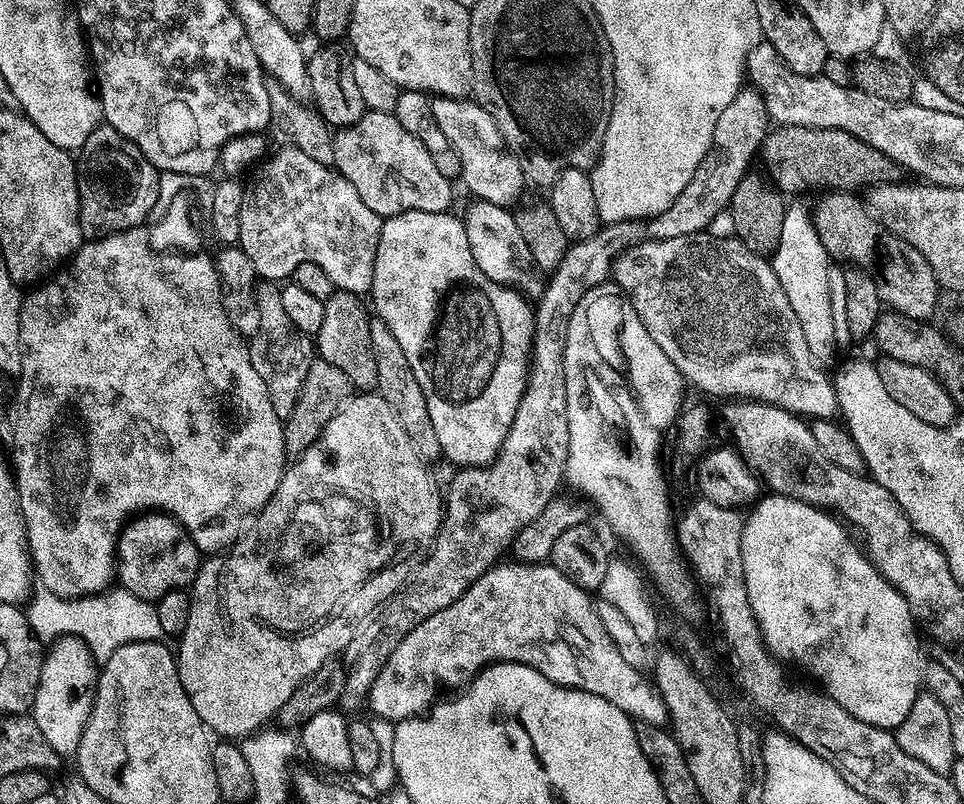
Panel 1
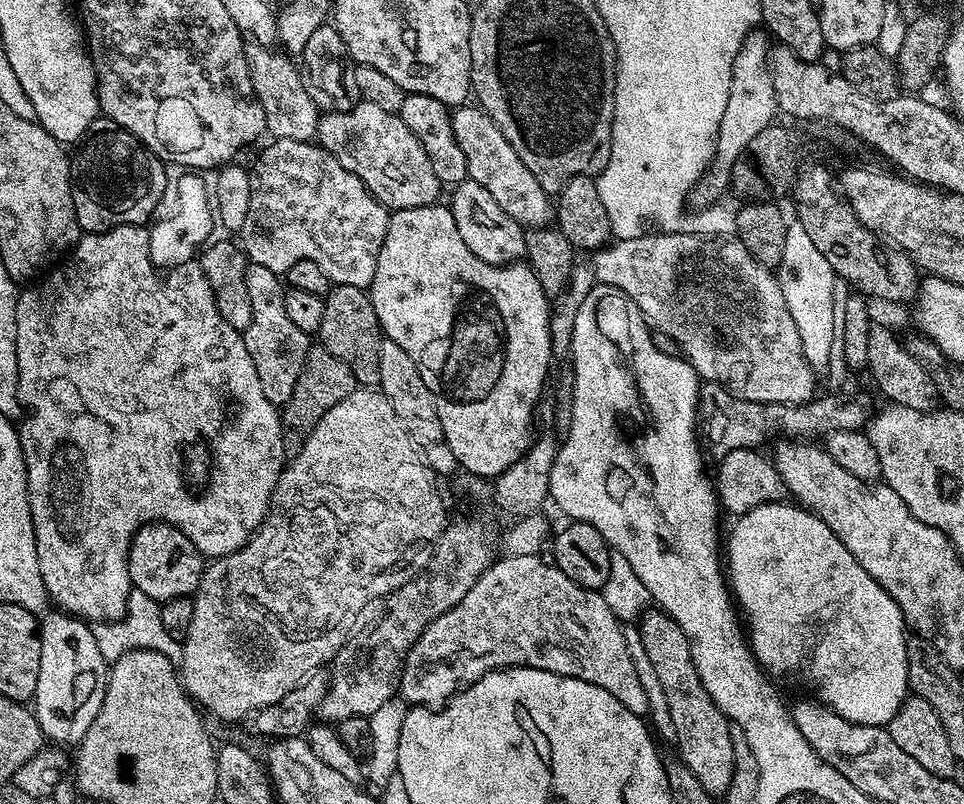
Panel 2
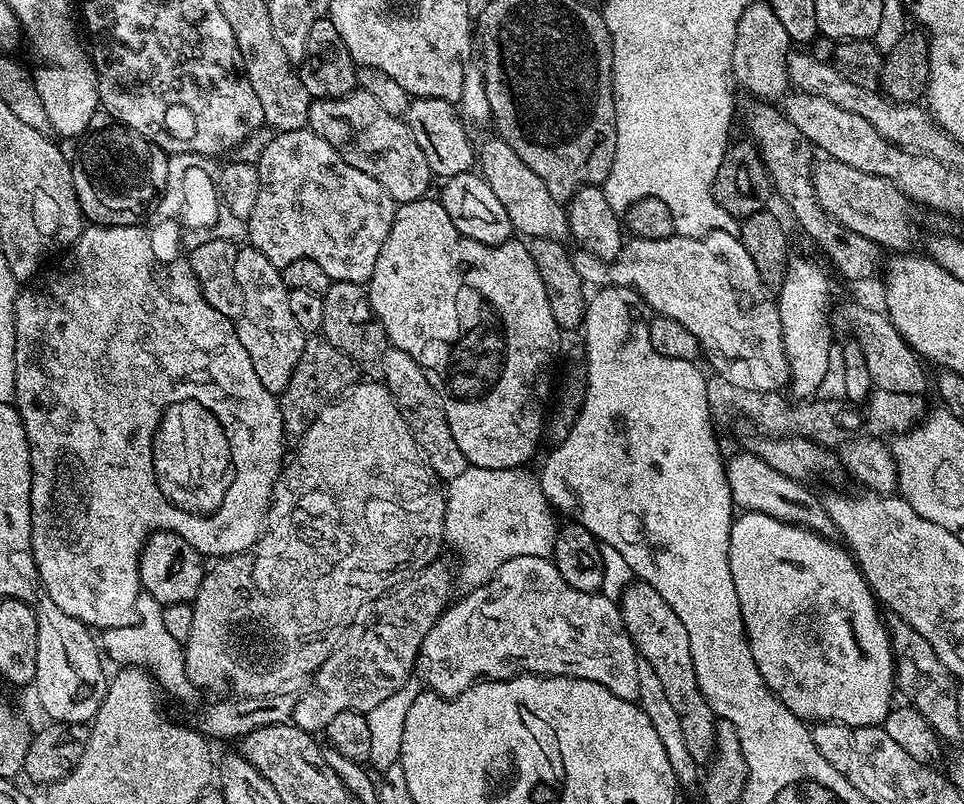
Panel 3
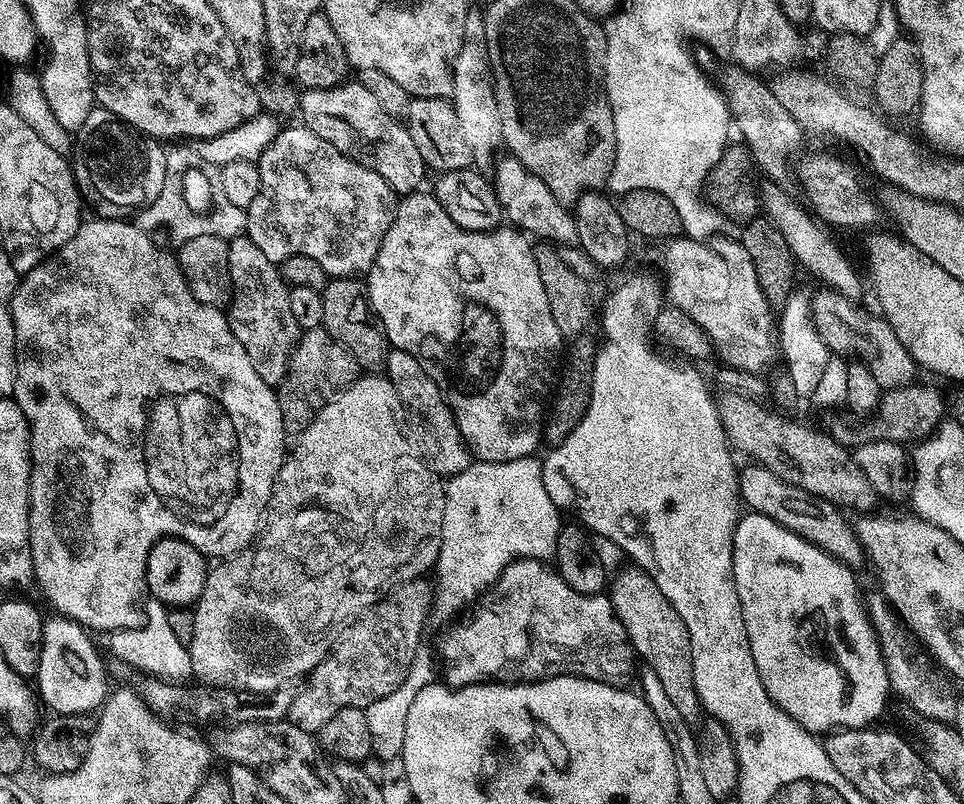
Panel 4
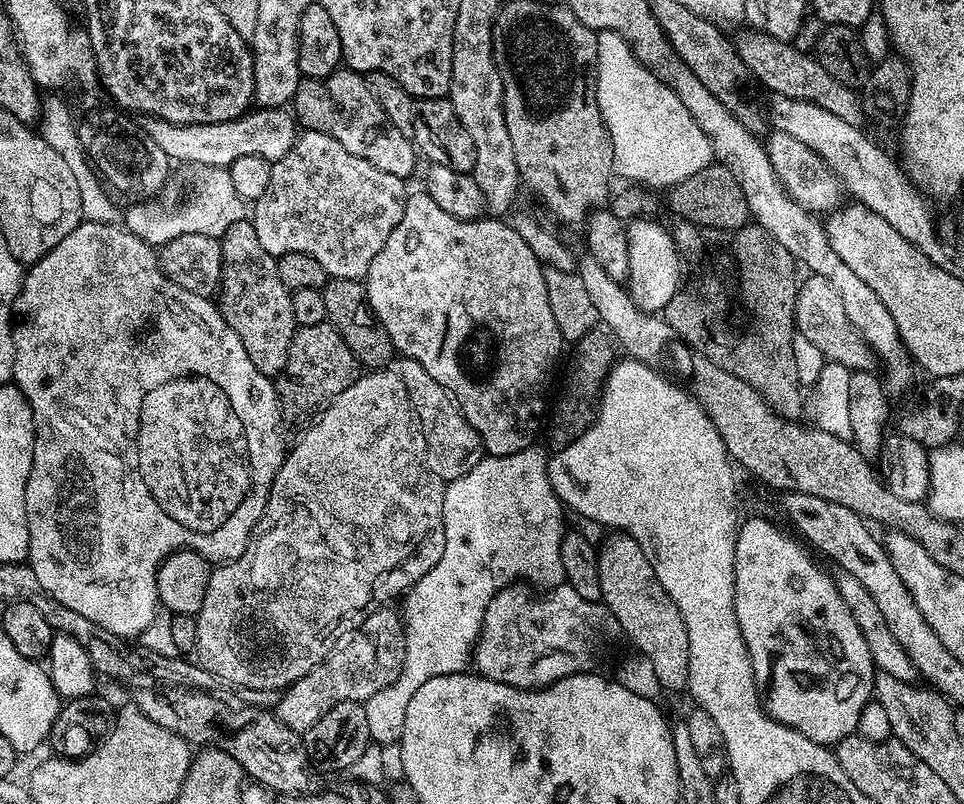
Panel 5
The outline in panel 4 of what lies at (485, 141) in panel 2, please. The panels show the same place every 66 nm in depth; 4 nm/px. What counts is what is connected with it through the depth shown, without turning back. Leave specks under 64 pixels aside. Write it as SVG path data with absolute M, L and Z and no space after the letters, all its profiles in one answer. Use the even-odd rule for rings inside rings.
M506 156L500 163L497 163L494 173L496 172L496 178L493 177L492 185L496 190L496 199L500 203L501 211L507 218L507 221L516 227L519 231L530 235L531 237L542 238L545 243L565 248L579 247L580 239L578 238L577 224L575 215L568 209L567 205L554 197L554 194L550 192L550 188L546 186L540 178L534 174L530 174L528 170L520 162L511 156Z

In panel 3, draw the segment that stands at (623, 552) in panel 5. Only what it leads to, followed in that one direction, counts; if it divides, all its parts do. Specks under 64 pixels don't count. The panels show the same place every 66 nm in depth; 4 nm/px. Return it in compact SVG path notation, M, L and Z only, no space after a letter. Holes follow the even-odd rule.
M644 580L632 582L632 585L621 596L618 596L618 603L622 622L630 634L632 645L636 648L640 659L650 662L654 674L658 674L666 698L673 704L678 719L682 721L682 734L686 748L696 759L697 765L707 765L716 750L716 722L718 717L712 713L712 707L706 702L706 698L698 686L698 674L694 674L694 658L690 654L690 634L686 634L686 626L682 626L678 614L674 614L674 610L670 610L666 598L662 598L662 594L658 594L658 590L654 590L654 586L650 586Z

